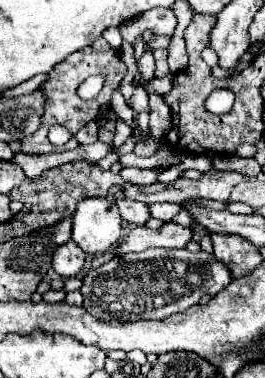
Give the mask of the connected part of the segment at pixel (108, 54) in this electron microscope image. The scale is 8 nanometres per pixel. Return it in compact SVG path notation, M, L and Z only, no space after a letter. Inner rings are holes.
M99 38L97 42L89 44L89 48L83 48L83 50L77 50L73 52L73 56L67 56L67 60L63 60L61 64L57 64L57 68L49 74L49 80L41 86L43 94L45 94L45 112L43 112L43 120L41 120L41 128L37 132L33 132L31 136L23 138L21 140L21 148L25 154L49 154L49 152L65 152L65 150L73 150L79 146L75 134L79 132L79 128L83 128L87 122L93 122L97 120L97 116L101 114L103 108L111 106L111 96L115 90L121 88L121 80L125 78L127 74L127 66L123 64L119 52L109 46L109 42L105 38ZM101 74L105 78L105 84L103 84L103 90L99 92L97 98L93 100L81 100L77 96L77 88L79 84L89 78L89 76L97 76ZM53 124L61 124L65 126L73 136L67 144L63 146L53 146L47 138L47 132Z

